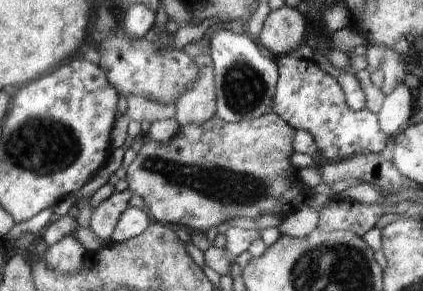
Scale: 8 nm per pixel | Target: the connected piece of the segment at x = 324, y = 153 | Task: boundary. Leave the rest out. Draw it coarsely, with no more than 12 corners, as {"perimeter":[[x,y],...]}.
{"perimeter":[[275,58],[271,111],[309,132],[318,160],[381,153],[392,139],[314,60]]}

